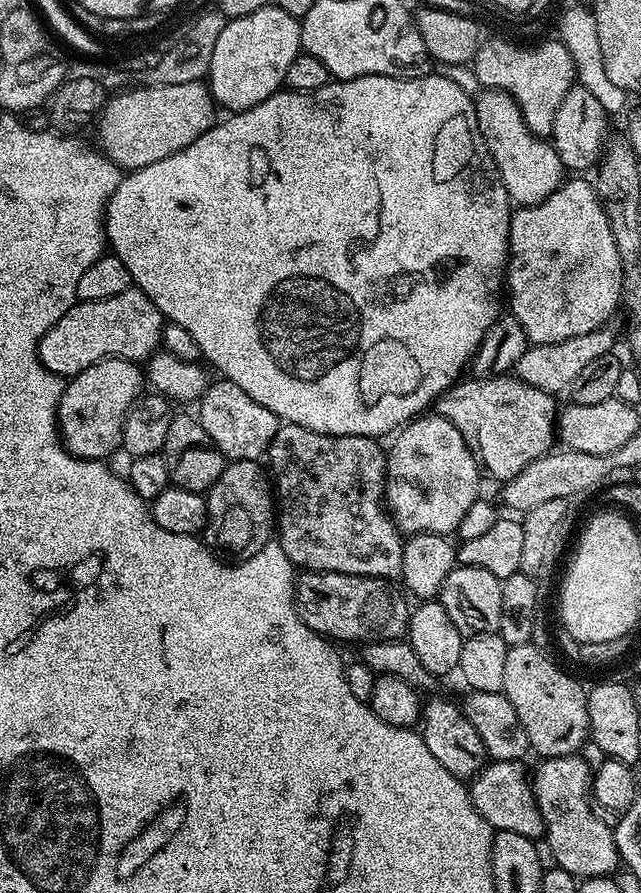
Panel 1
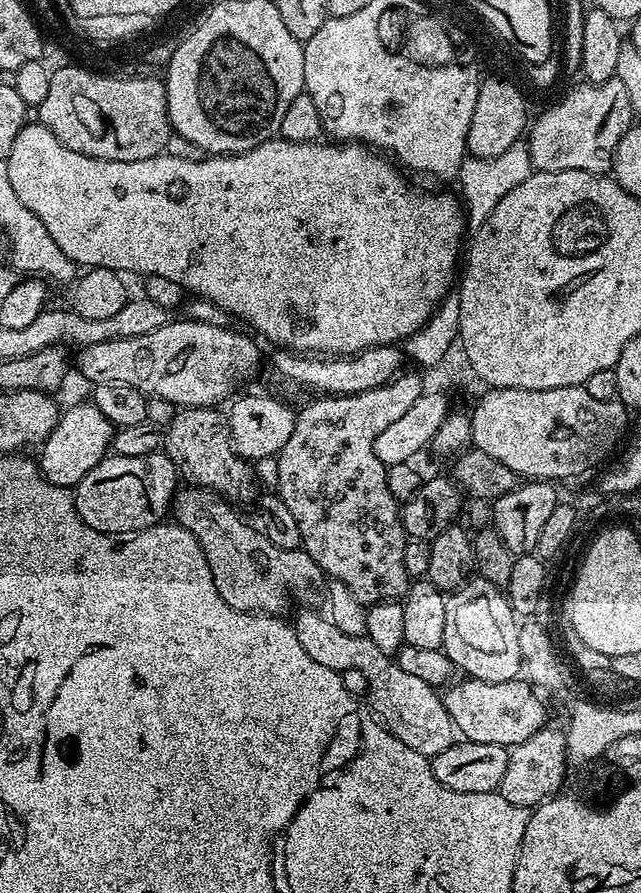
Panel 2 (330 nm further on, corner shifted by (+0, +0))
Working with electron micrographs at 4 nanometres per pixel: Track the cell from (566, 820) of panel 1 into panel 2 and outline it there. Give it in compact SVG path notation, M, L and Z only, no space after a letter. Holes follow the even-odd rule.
M300 612L294 619L294 635L302 642L302 650L310 654L314 662L322 666L333 666L336 660L344 661L347 667L362 670L366 677L366 704L377 720L383 724L398 742L406 742L410 750L418 750L418 754L429 758L437 756L454 742L454 729L450 714L446 714L446 706L441 693L433 685L422 682L422 678L402 670L389 653L378 650L374 642L365 634L342 634L338 626L329 620L327 615L316 612Z

